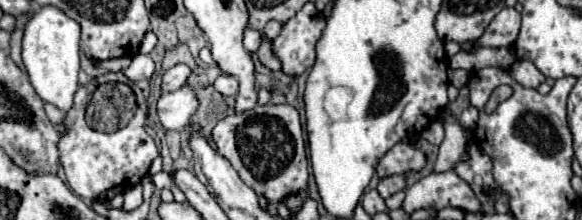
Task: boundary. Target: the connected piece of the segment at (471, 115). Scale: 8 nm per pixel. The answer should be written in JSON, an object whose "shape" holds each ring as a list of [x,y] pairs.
{"shape":[[[470,105],[462,112],[461,116],[459,117],[459,121],[464,127],[473,129],[476,126],[478,118],[478,110],[474,106]]]}

